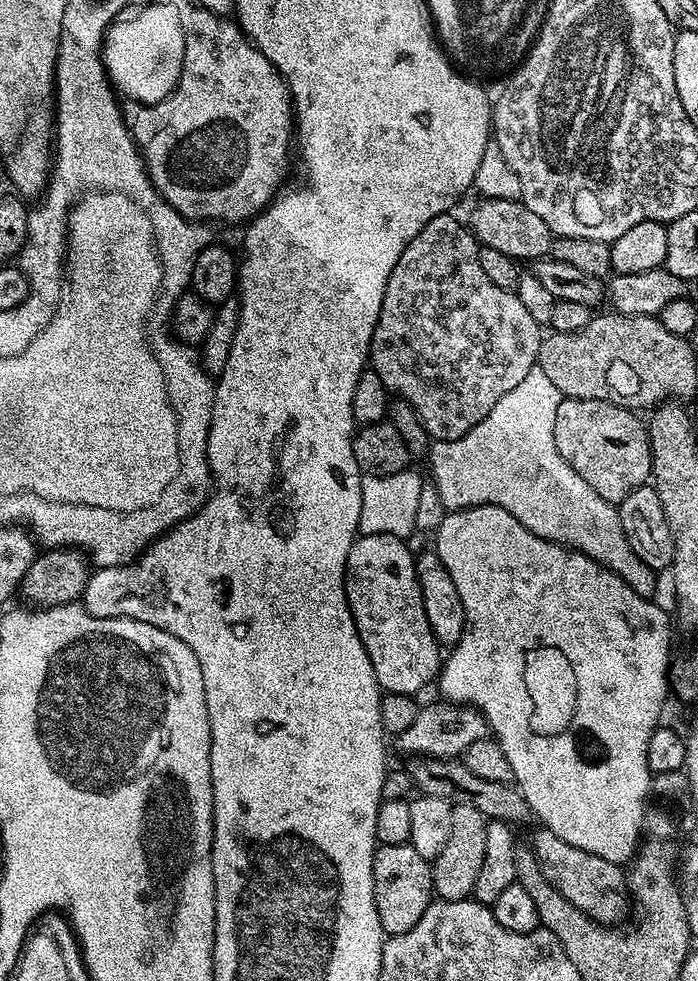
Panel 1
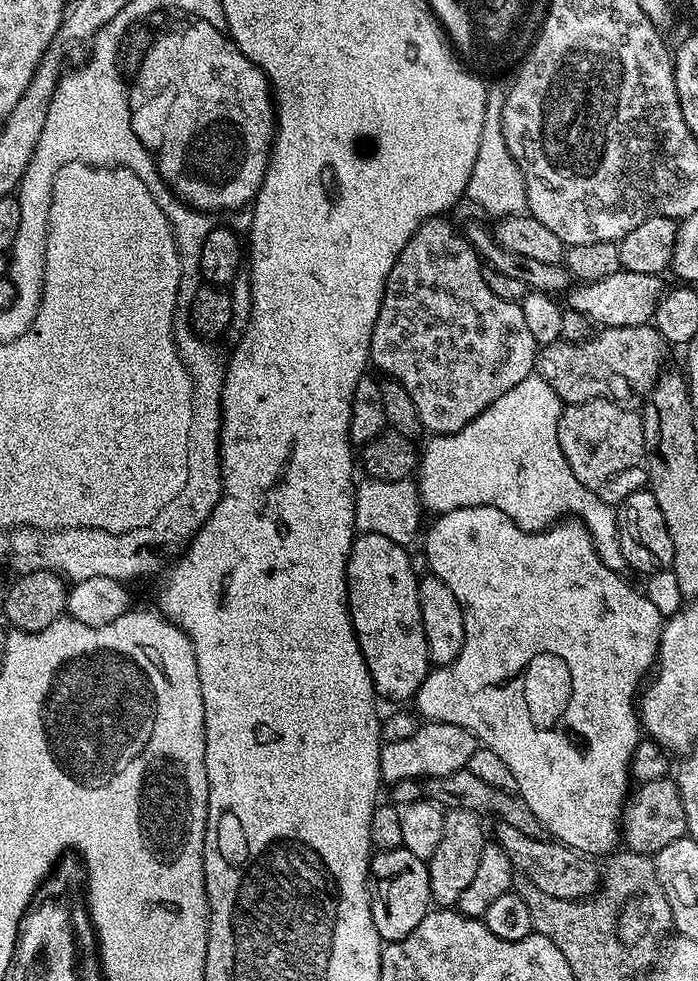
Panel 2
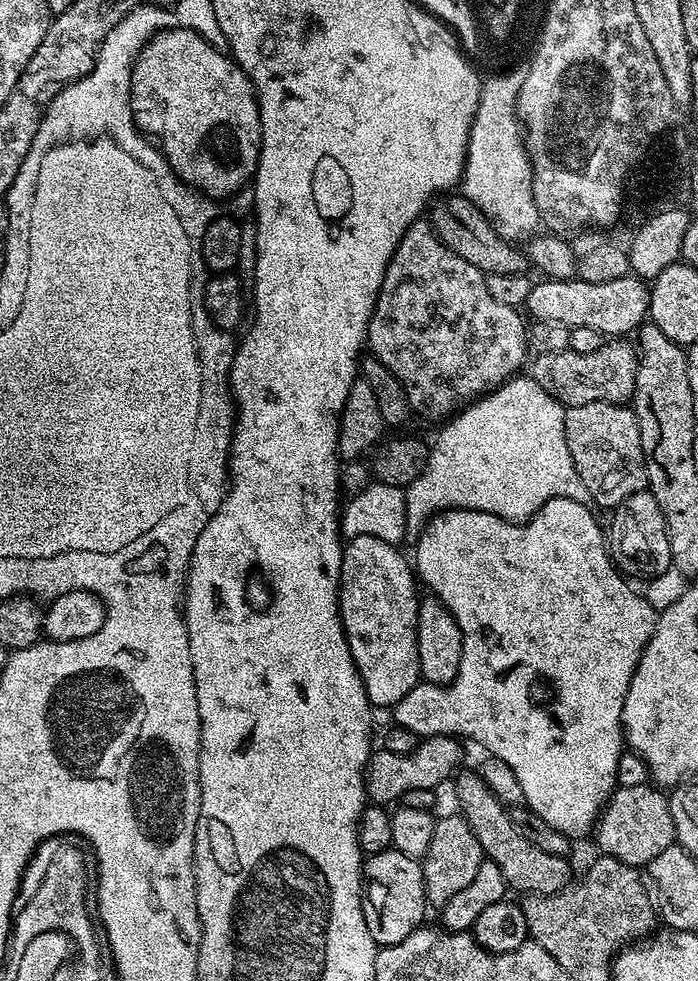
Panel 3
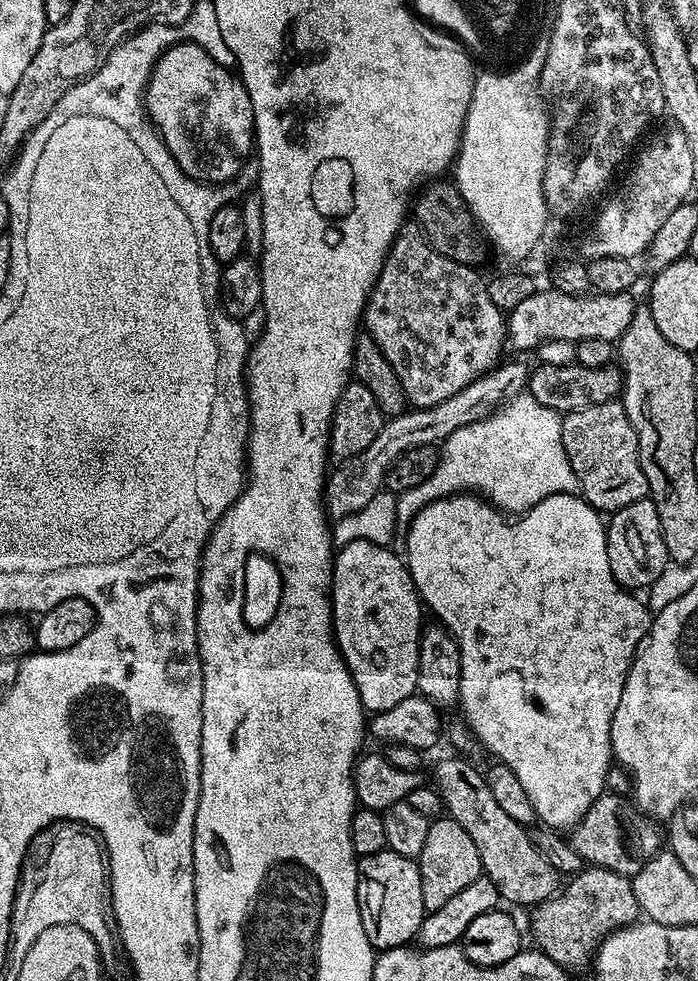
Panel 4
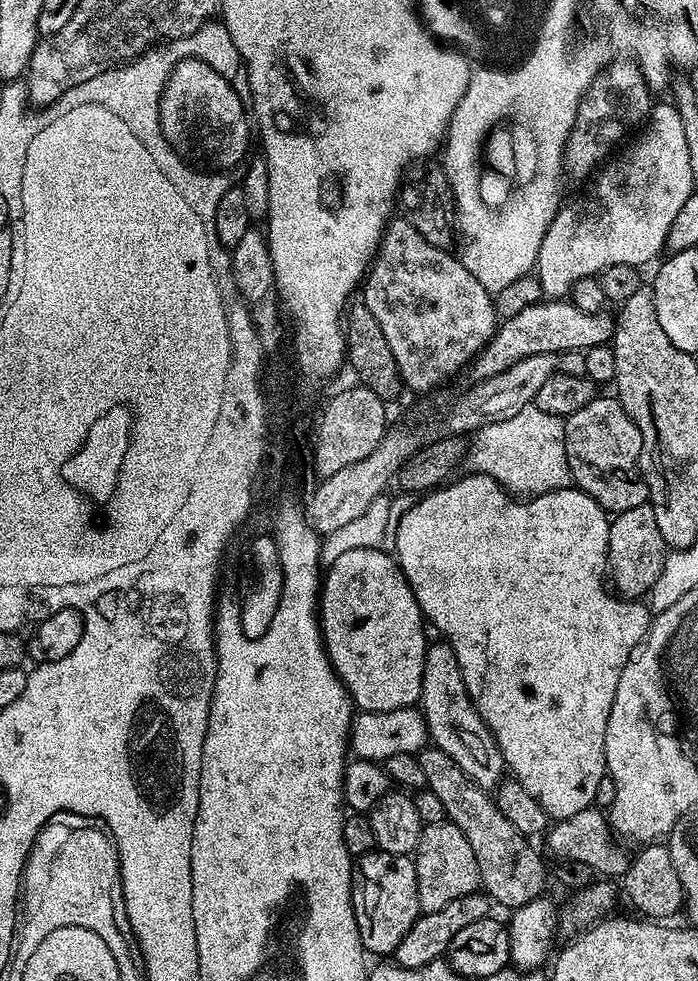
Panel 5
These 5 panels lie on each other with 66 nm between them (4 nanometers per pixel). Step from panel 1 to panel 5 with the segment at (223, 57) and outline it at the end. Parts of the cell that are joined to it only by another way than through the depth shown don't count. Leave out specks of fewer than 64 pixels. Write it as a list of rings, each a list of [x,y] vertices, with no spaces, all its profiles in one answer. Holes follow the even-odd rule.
[[[189,59],[176,65],[160,98],[160,125],[177,155],[188,158],[193,152],[208,170],[232,170],[243,158],[248,148],[250,116],[234,84],[206,62]]]

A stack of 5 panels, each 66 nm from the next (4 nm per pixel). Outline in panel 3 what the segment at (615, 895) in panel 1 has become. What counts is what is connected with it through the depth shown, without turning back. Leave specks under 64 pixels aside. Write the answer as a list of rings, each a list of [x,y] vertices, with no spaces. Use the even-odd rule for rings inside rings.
[[[475,771],[455,773],[456,800],[460,803],[459,815],[474,830],[478,842],[482,846],[485,857],[492,860],[502,870],[502,878],[508,883],[509,889],[519,894],[554,894],[562,892],[573,883],[572,868],[565,857],[555,856],[531,845],[520,828],[513,823],[513,817],[506,811],[505,805],[482,782]]]

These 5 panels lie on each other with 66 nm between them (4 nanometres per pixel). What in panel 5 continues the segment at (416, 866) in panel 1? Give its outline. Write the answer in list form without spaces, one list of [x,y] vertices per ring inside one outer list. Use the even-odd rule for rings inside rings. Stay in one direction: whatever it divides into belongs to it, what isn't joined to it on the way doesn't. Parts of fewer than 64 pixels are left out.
[[[379,850],[359,857],[352,869],[352,905],[365,953],[380,956],[376,958],[391,957],[410,926],[422,915],[415,859]]]

